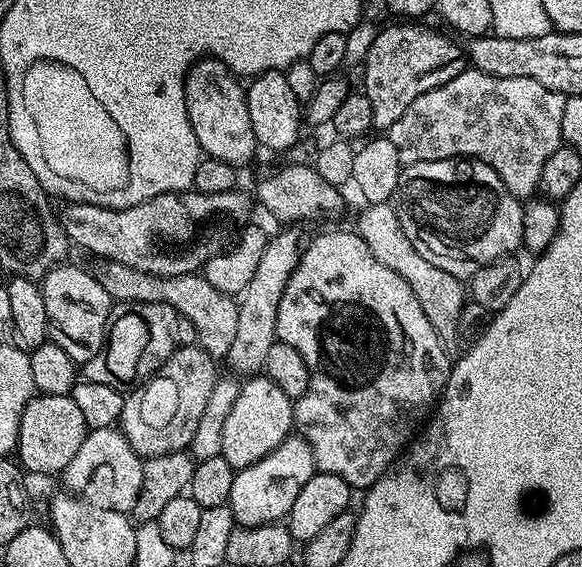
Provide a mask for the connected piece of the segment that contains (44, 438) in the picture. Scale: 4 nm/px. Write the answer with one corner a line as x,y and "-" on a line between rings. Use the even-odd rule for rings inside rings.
44,393
31,398
21,415
21,427
19,428
19,448
17,461
27,473
49,473
52,475
62,474
64,467
81,451
81,443
87,438
89,430
85,421
85,415
72,397
61,395
49,395

